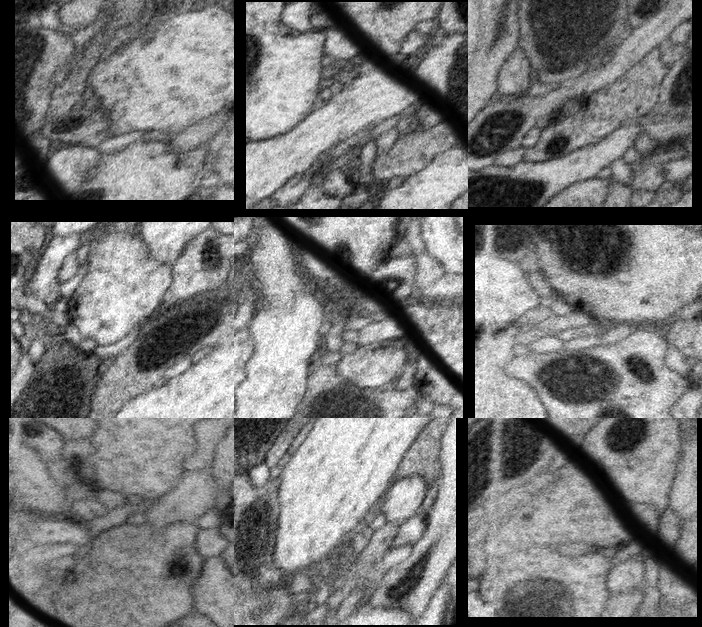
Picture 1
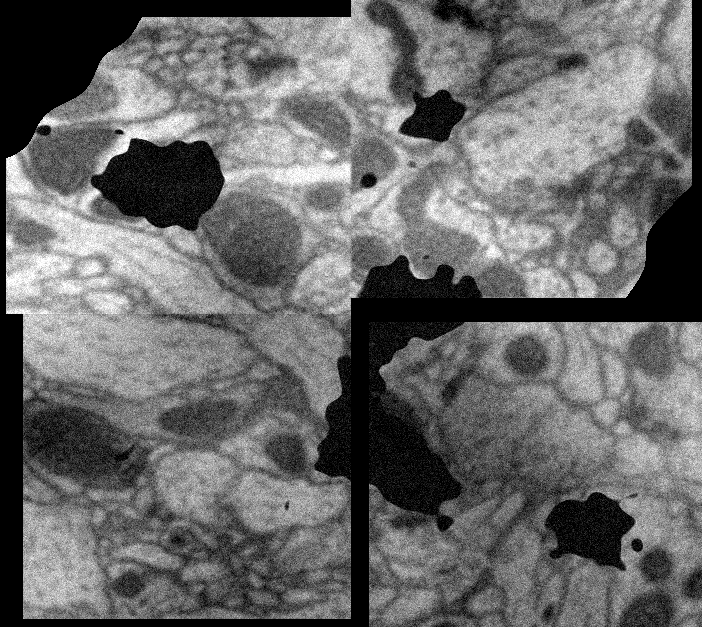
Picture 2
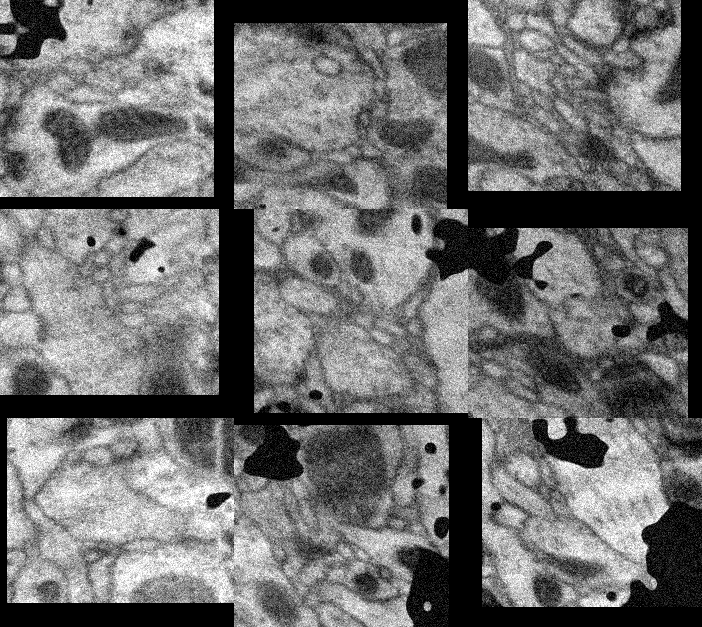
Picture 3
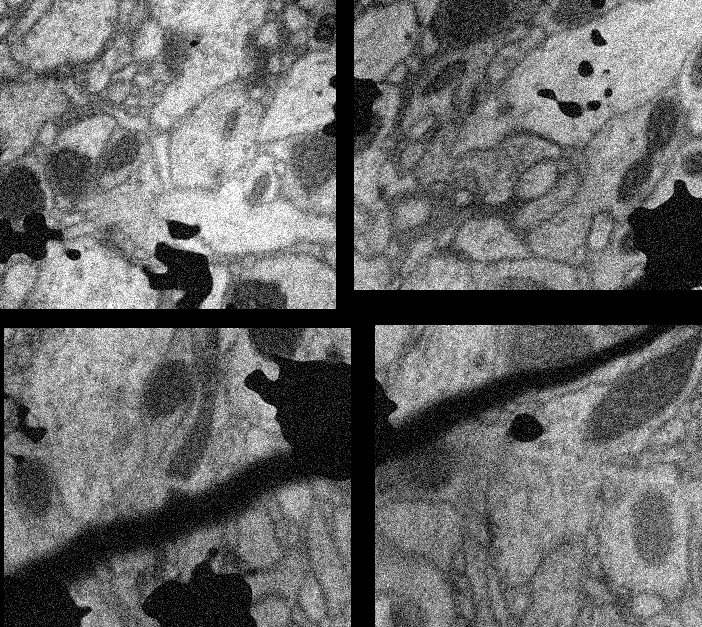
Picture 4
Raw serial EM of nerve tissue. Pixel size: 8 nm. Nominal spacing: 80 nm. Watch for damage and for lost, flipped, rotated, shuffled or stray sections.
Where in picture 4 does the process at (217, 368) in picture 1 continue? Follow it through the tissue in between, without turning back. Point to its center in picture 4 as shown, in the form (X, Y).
(561, 89)

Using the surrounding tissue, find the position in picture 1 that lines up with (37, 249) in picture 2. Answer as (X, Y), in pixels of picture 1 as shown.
(392, 578)

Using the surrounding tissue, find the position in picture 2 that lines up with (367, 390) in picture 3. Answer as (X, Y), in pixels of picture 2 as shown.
(304, 266)

